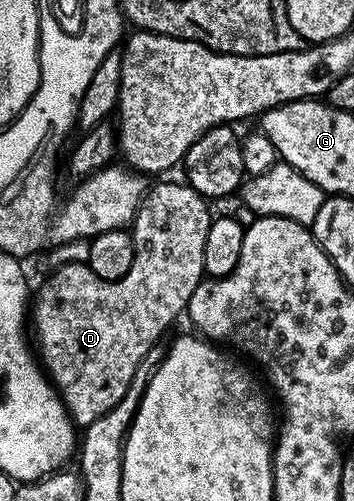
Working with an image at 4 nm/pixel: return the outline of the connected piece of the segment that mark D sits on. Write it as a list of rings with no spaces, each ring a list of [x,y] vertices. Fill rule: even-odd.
[[[187,181],[160,182],[157,186],[149,185],[140,200],[140,207],[130,226],[134,244],[134,264],[122,280],[102,280],[96,278],[92,269],[82,262],[71,262],[59,266],[43,279],[40,291],[35,291],[34,301],[30,306],[30,330],[34,335],[34,346],[38,351],[39,361],[51,383],[60,391],[64,407],[72,415],[77,427],[83,428],[94,424],[98,416],[110,412],[138,372],[138,364],[157,345],[164,334],[164,329],[183,315],[188,309],[190,296],[194,288],[205,277],[202,264],[202,251],[206,249],[206,232],[210,232],[213,211],[208,211],[209,203]]]

